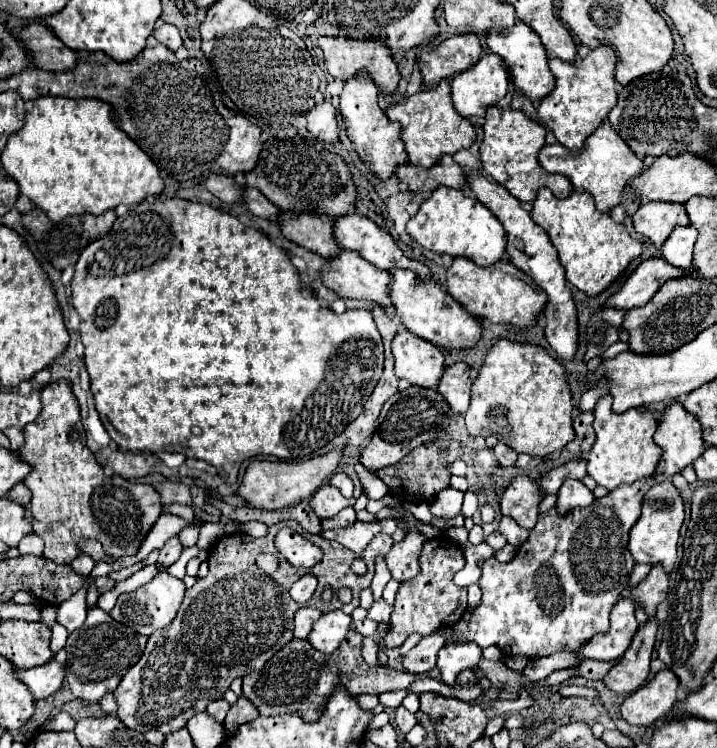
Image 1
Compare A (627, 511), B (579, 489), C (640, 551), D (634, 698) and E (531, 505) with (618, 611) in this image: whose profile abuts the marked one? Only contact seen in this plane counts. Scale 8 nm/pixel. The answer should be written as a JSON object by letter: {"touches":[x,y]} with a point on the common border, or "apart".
{"A":{"touches":[602,631]},"B":"apart","C":"apart","D":"apart","E":"apart"}

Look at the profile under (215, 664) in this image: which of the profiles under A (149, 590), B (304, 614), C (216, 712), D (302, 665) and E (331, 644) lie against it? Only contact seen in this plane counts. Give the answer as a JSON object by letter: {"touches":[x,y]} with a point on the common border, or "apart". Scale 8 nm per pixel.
{"A":{"touches":[174,617]},"B":{"touches":[301,608]},"C":{"touches":[211,702]},"D":{"touches":[268,659]},"E":{"touches":[337,610]}}

